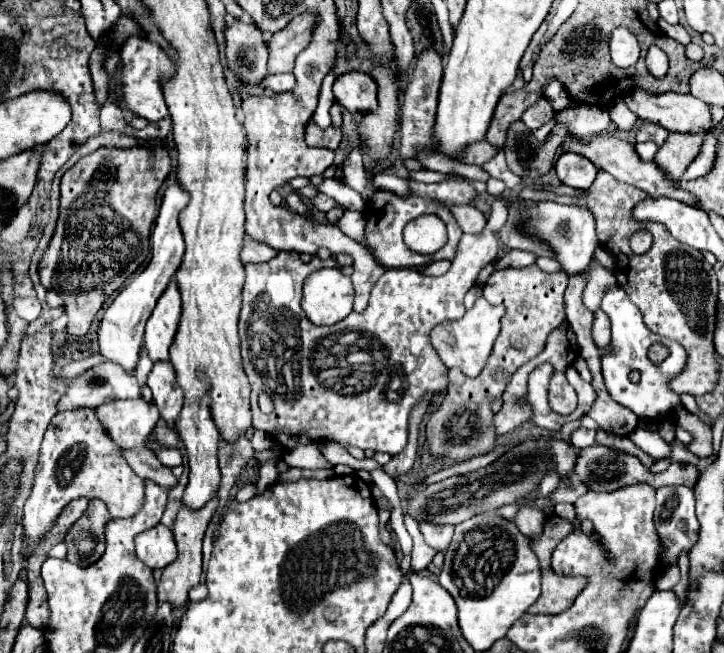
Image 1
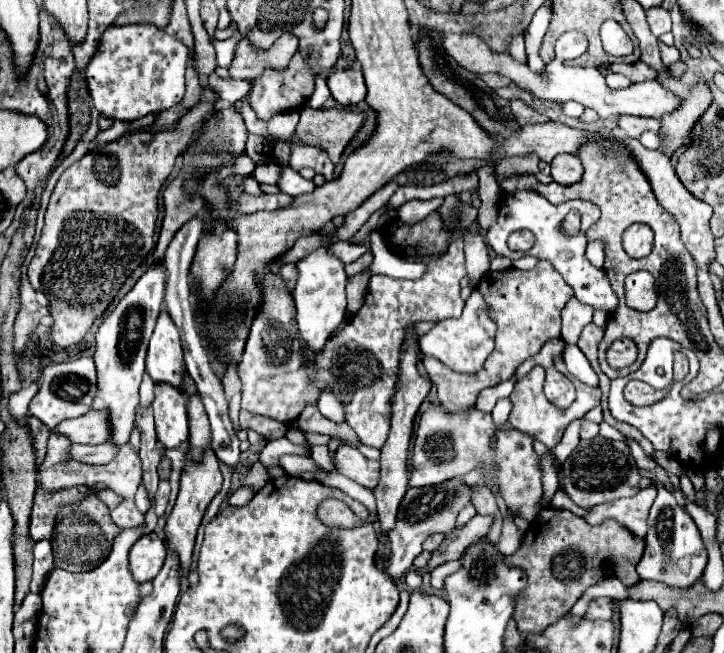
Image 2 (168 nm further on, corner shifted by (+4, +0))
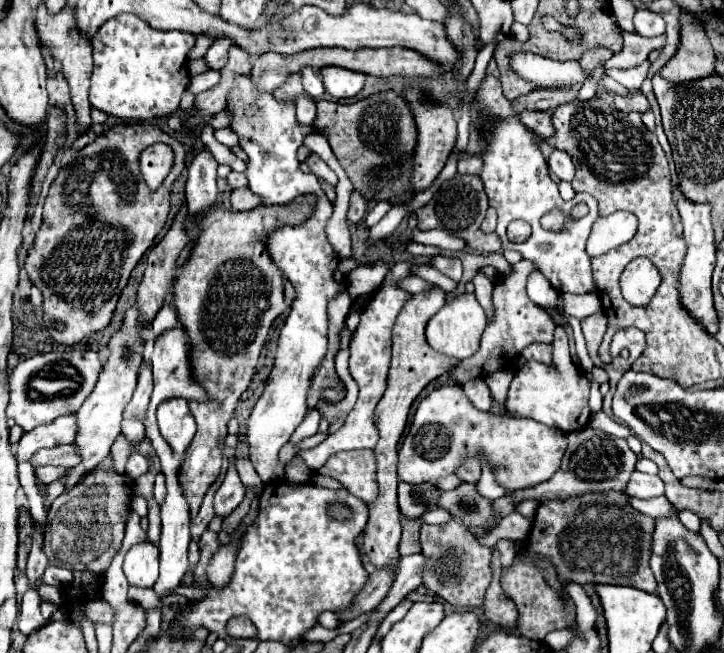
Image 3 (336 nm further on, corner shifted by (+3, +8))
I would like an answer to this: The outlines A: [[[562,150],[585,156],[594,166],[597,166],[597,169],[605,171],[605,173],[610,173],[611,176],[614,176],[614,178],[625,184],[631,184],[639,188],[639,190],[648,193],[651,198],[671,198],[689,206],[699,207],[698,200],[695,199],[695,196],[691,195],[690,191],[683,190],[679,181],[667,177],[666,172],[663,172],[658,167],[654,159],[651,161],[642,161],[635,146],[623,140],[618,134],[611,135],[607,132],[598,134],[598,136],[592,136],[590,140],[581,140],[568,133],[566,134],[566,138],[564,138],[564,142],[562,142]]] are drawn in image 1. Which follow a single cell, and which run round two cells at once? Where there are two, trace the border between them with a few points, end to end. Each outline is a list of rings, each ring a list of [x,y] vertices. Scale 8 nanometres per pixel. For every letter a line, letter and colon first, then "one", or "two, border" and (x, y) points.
A: one

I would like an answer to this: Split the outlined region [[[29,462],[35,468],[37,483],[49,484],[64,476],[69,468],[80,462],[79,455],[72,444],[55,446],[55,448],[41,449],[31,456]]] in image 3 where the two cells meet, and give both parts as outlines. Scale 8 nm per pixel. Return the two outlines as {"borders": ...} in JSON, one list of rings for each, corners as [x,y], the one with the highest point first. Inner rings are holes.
{"borders":[[[[72,444],[55,446],[55,448],[41,449],[31,456],[29,462],[36,469],[39,466],[51,465],[63,468],[73,468],[80,462],[79,455]]],[[[51,465],[39,466],[35,469],[35,479],[37,483],[44,484],[44,487],[47,488],[49,484],[59,480],[59,478],[64,476],[64,473],[67,472],[67,468],[56,467]]]]}

